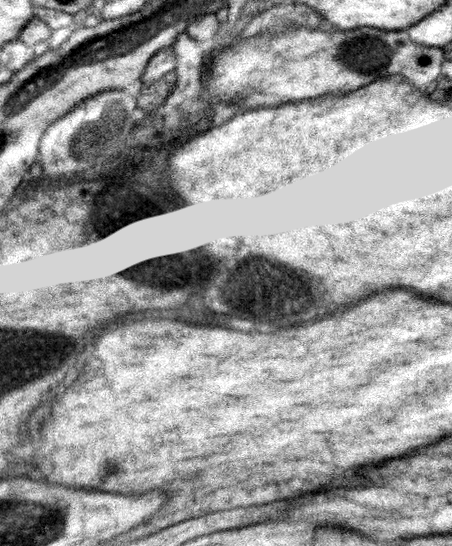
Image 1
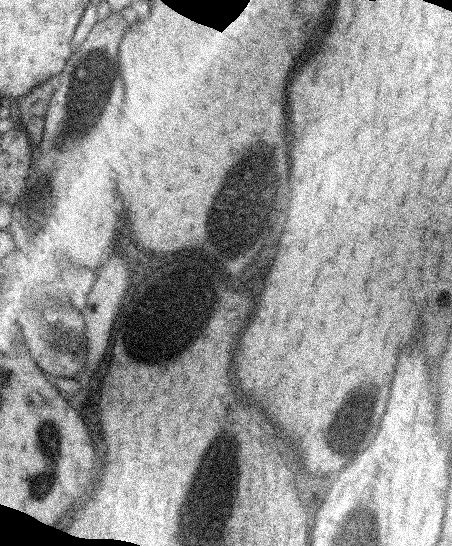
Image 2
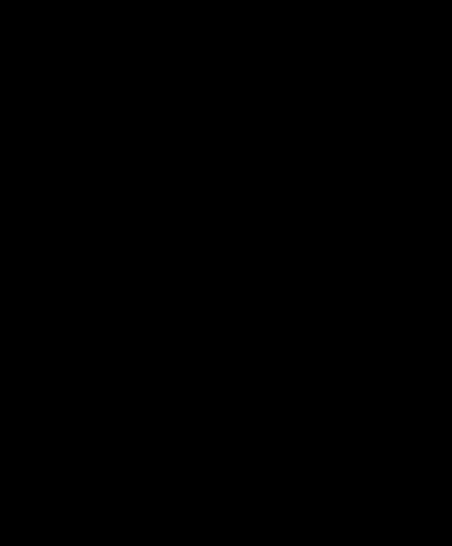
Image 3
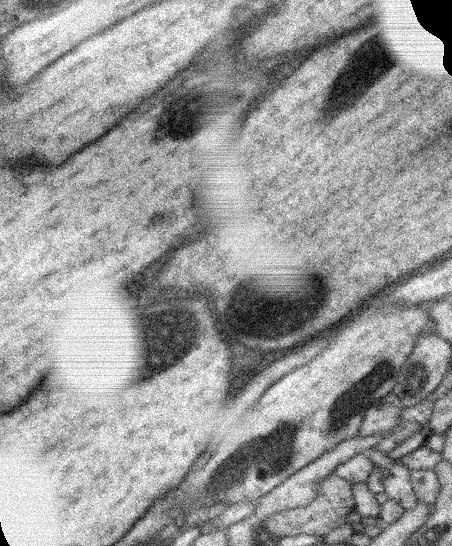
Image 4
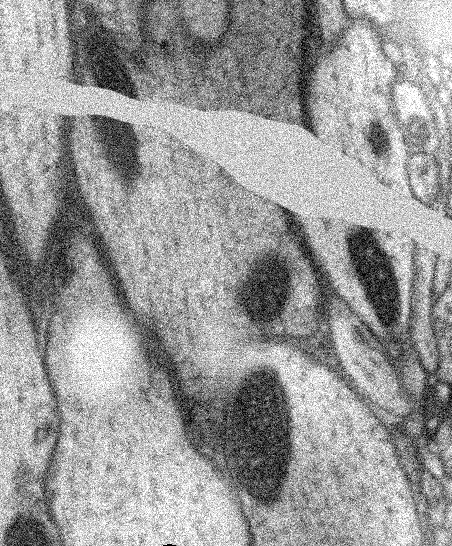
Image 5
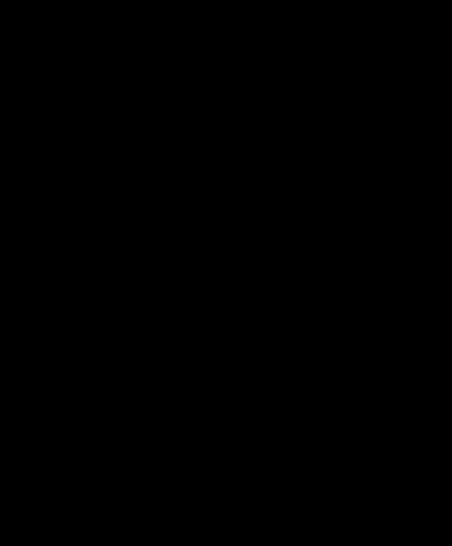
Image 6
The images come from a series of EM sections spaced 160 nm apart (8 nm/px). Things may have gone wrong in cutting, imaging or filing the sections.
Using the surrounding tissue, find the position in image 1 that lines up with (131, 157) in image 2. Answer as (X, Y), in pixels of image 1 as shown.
(277, 115)

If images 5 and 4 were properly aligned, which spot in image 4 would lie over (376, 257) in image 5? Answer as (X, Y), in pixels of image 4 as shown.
(326, 401)

